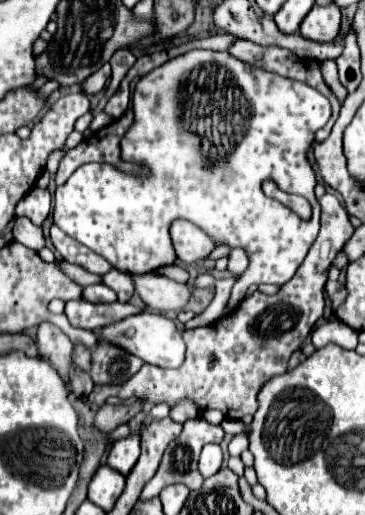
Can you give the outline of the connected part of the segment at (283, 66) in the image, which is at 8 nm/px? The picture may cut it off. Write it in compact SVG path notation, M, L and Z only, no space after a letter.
M234 40L234 42L230 44L230 48L228 48L228 54L236 56L238 60L248 62L248 64L260 68L260 70L268 70L268 72L272 72L272 74L278 74L278 76L298 78L298 80L308 80L308 82L310 82L310 80L316 80L316 88L320 88L320 92L322 92L322 94L330 100L330 104L332 104L332 118L328 120L328 124L326 124L324 128L320 128L320 130L316 132L316 140L324 140L324 138L330 134L330 130L332 130L332 126L334 126L334 122L336 122L336 118L338 118L338 114L340 114L340 102L338 102L338 98L334 96L334 92L330 90L330 86L324 82L322 72L320 72L320 64L318 64L316 60L312 60L312 58L298 58L298 56L294 56L292 52L288 52L286 48L276 48L276 46L264 48L264 46L260 46L260 44L252 44L250 40Z

